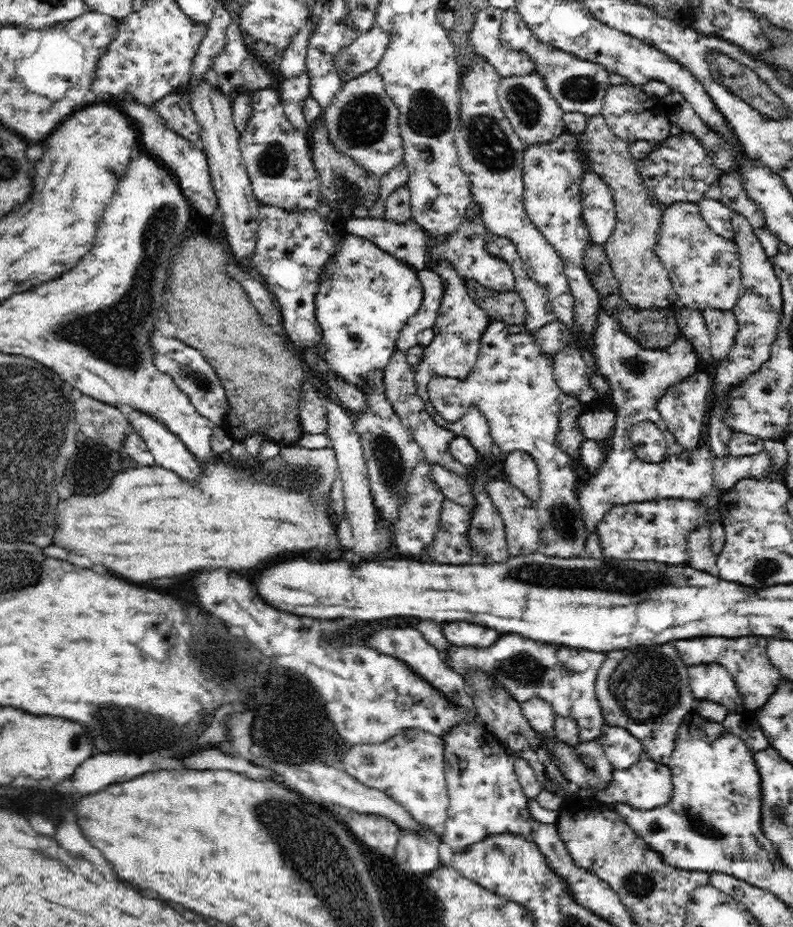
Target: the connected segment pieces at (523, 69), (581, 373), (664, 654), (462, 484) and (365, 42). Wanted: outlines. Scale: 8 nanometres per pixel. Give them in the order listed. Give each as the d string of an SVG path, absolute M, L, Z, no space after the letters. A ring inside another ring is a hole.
M492 5L477 13L469 37L475 54L488 59L490 65L504 78L532 74L535 66L526 53L504 48L500 44L501 16L502 11Z
M570 344L556 353L553 359L554 377L560 390L567 395L576 395L591 406L597 394L588 381L589 369L582 352Z
M672 643L633 646L605 653L595 693L606 724L628 730L642 745L644 758L667 765L677 743L677 731L695 711L687 665Z
M432 463L430 477L436 481L436 485L440 486L444 498L465 506L470 512L475 510L476 499L470 487L470 480L451 473L436 463Z
M373 27L360 33L350 46L337 54L337 71L342 82L361 77L369 70L377 68L385 53L389 37L379 28Z

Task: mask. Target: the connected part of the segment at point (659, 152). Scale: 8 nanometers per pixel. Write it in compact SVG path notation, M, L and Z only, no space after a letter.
M681 132L680 136L672 136L662 145L653 146L652 152L637 163L637 171L643 176L646 188L651 191L651 196L662 205L663 209L668 208L676 202L695 202L705 197L706 189L710 184L715 183L723 175L716 165L712 155L696 140L691 134Z

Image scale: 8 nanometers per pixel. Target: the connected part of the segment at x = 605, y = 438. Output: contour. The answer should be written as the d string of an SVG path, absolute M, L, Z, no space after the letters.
M606 408L590 410L580 416L580 425L585 437L604 445L604 448L610 444L614 424L616 424L615 411Z

